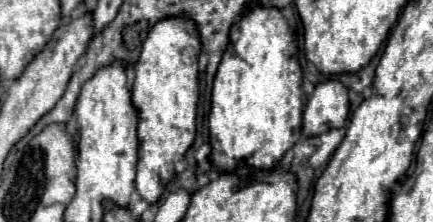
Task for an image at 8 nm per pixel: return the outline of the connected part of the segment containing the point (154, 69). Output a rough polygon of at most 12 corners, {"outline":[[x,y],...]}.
{"outline":[[168,16],[136,62],[136,188],[160,198],[194,142],[196,22]]}

